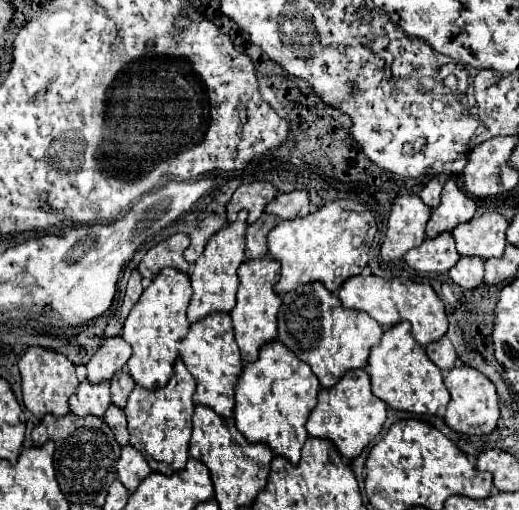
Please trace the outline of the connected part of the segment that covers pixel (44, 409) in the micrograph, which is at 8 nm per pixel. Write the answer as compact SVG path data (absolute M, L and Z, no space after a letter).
M30 347L22 355L18 365L20 365L20 375L22 375L22 393L24 393L26 409L38 419L42 419L44 415L64 417L70 411L68 409L68 399L78 389L74 363L68 361L60 353L54 353L54 351L42 349L42 347Z

